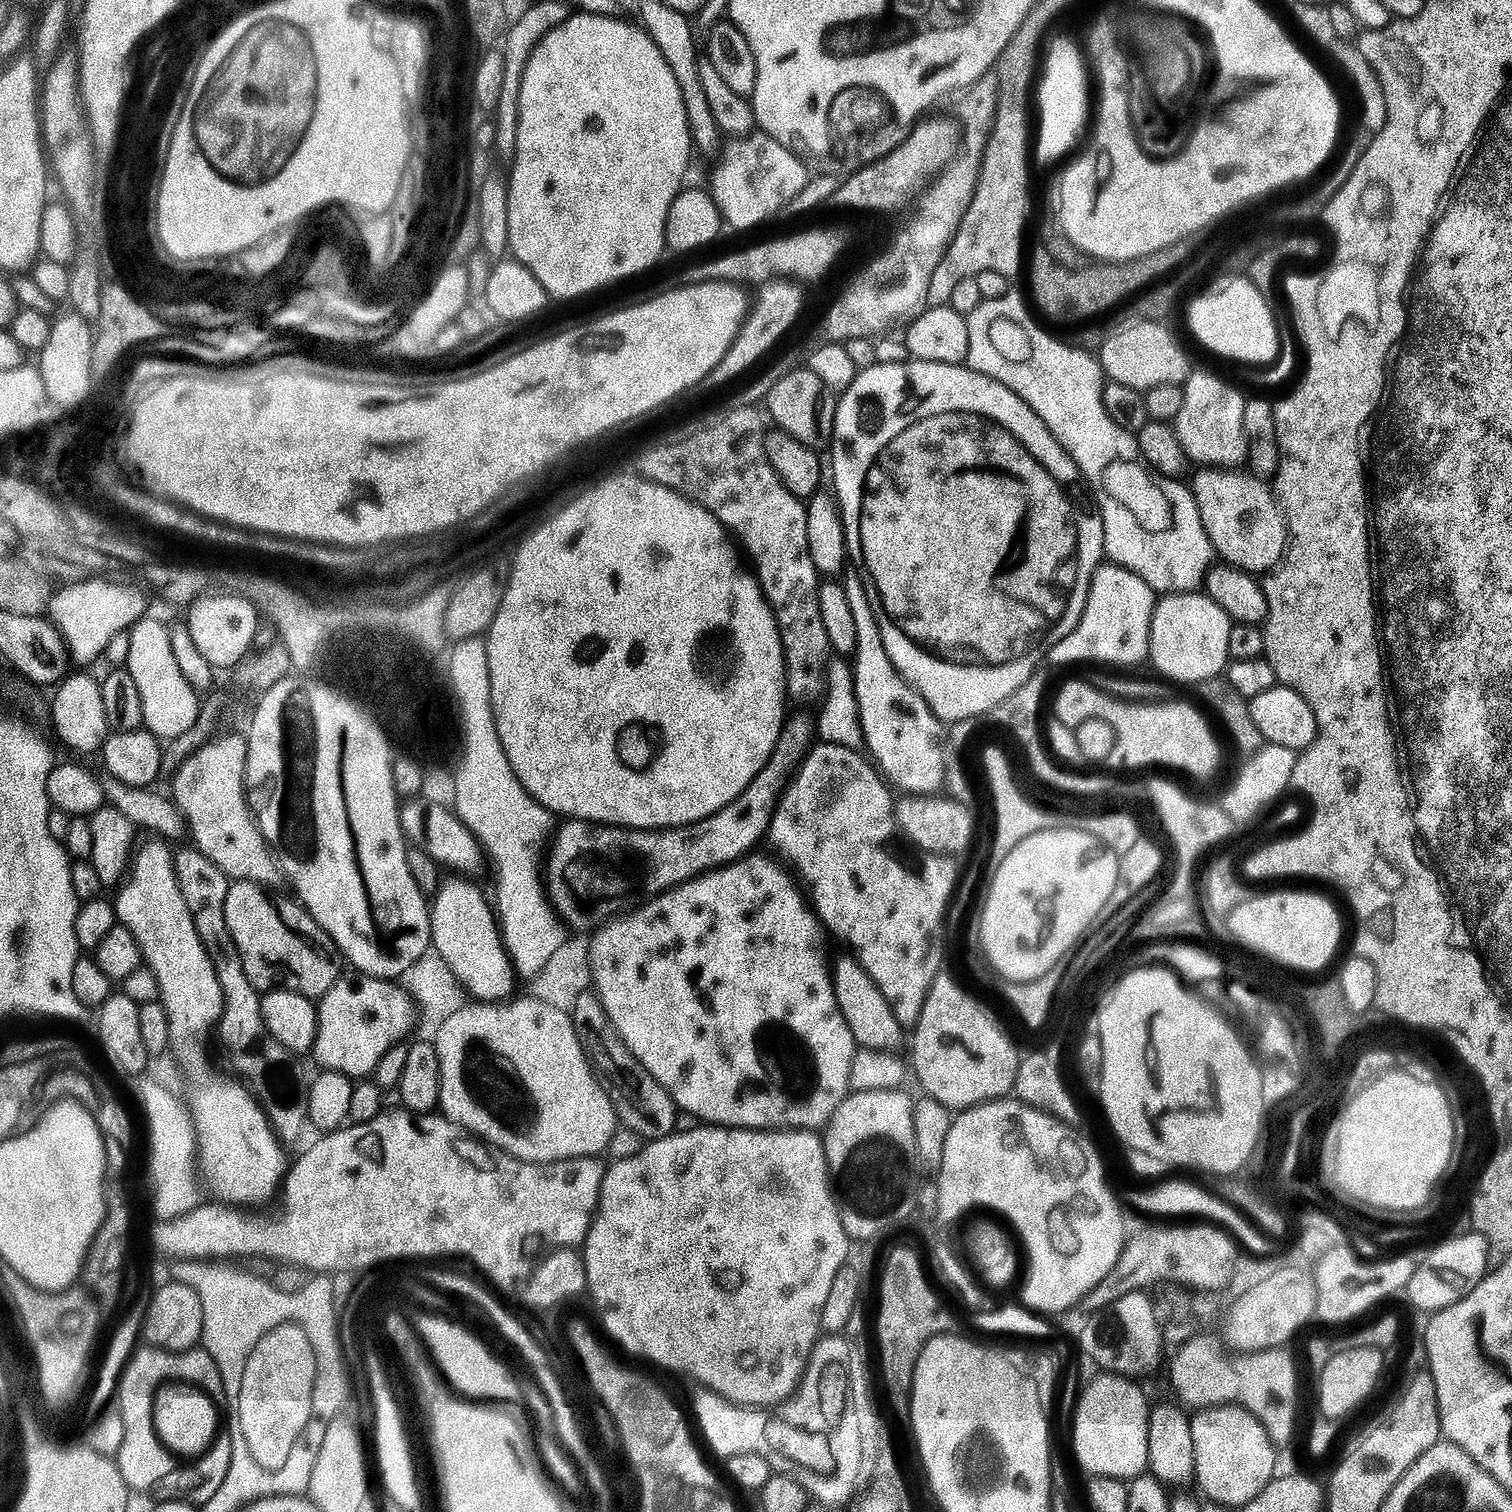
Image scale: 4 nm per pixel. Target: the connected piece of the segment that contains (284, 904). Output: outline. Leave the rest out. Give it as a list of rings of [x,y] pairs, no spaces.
[[[232,880],[228,885],[224,903],[226,926],[240,955],[242,970],[257,990],[286,988],[289,992],[300,992],[309,998],[322,997],[342,975],[340,949],[326,934],[326,930],[322,930],[322,926],[314,922],[314,918],[304,909],[303,904],[291,895],[279,896],[278,892],[254,881]]]

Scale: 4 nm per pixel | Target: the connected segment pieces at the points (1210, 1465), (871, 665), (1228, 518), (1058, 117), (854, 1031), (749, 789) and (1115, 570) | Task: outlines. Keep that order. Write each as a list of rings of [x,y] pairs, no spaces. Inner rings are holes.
[[[1227,1402],[1228,1404],[1220,1404],[1217,1408],[1208,1408],[1204,1406],[1199,1409],[1200,1412],[1197,1416],[1191,1417],[1192,1425],[1190,1426],[1190,1438],[1194,1442],[1194,1462],[1196,1463],[1196,1474],[1194,1477],[1195,1483],[1200,1483],[1200,1488],[1209,1496],[1212,1500],[1217,1500],[1220,1504],[1234,1504],[1234,1506],[1241,1506],[1250,1502],[1257,1494],[1272,1481],[1274,1473],[1277,1471],[1276,1468],[1276,1453],[1278,1448],[1275,1444],[1272,1444],[1271,1440],[1267,1436],[1267,1432],[1264,1429],[1263,1424],[1260,1422],[1258,1417],[1248,1412],[1247,1408],[1235,1403]]]
[[[854,566],[845,567],[842,572],[842,583],[846,592],[847,605],[850,606],[851,617],[854,618],[856,648],[850,655],[850,665],[853,676],[854,694],[857,696],[858,718],[861,720],[862,736],[882,736],[872,738],[866,745],[871,759],[879,766],[886,775],[887,781],[900,788],[899,791],[909,795],[935,795],[939,793],[948,777],[946,770],[946,752],[944,744],[947,745],[945,721],[935,716],[930,706],[924,700],[924,695],[917,692],[907,680],[901,676],[899,670],[890,662],[890,654],[886,654],[886,646],[882,646],[882,634],[874,614],[870,610],[870,602],[866,598],[866,590],[862,586],[860,571]]]
[[[1201,467],[1196,477],[1190,480],[1192,497],[1198,506],[1202,526],[1212,543],[1212,551],[1223,563],[1241,568],[1243,572],[1264,574],[1275,569],[1284,559],[1284,549],[1288,543],[1288,525],[1284,523],[1284,514],[1273,485],[1261,478],[1255,471],[1244,472],[1240,468]]]
[[[1058,33],[1058,36],[1051,36],[1045,41],[1042,50],[1042,61],[1040,64],[1040,71],[1036,80],[1034,88],[1034,108],[1038,110],[1038,136],[1034,138],[1032,144],[1032,152],[1034,160],[1042,166],[1050,166],[1056,160],[1060,159],[1064,153],[1066,153],[1070,144],[1074,140],[1074,132],[1076,130],[1076,124],[1073,121],[1074,115],[1084,115],[1087,110],[1089,113],[1090,104],[1088,108],[1088,97],[1090,97],[1092,90],[1086,86],[1086,80],[1082,78],[1082,70],[1080,70],[1080,64],[1078,64],[1078,58],[1074,58],[1076,54],[1076,48],[1070,44],[1068,37],[1065,33]]]
[[[851,954],[840,956],[831,965],[832,989],[838,1002],[838,1010],[842,1010],[842,1018],[846,1018],[846,1026],[850,1026],[850,1034],[861,1048],[873,1048],[879,1052],[892,1052],[900,1044],[902,1026],[898,1018],[894,1018],[894,1010],[890,1010],[890,1002],[878,990],[874,978],[866,974],[866,970]]]
[[[800,710],[797,716],[789,715],[785,719],[778,738],[778,742],[775,743],[775,750],[771,752],[770,758],[764,764],[762,770],[755,775],[754,779],[747,784],[746,789],[742,790],[741,794],[738,794],[738,798],[734,798],[731,802],[727,803],[726,806],[717,810],[714,814],[708,815],[706,819],[697,820],[690,824],[680,824],[678,827],[666,827],[666,828],[642,828],[642,829],[629,829],[627,831],[626,840],[620,840],[617,844],[595,844],[594,841],[588,840],[591,836],[600,836],[603,832],[606,832],[605,825],[593,824],[590,820],[573,820],[571,818],[565,819],[563,821],[564,825],[560,829],[553,831],[550,836],[550,841],[552,840],[552,845],[548,848],[548,861],[546,859],[542,864],[542,880],[546,885],[546,893],[548,899],[551,901],[552,908],[555,909],[555,913],[558,915],[560,920],[563,921],[569,929],[573,928],[588,928],[587,930],[595,929],[597,926],[604,923],[605,920],[617,915],[625,907],[625,905],[632,906],[637,903],[637,901],[643,902],[651,897],[658,895],[661,891],[668,888],[672,888],[674,885],[678,885],[683,881],[686,881],[694,876],[699,876],[704,871],[708,871],[711,868],[720,867],[723,864],[728,864],[730,861],[739,859],[741,856],[749,853],[756,845],[754,845],[759,839],[762,840],[768,831],[769,818],[772,815],[772,810],[775,807],[775,802],[778,801],[781,792],[783,791],[785,785],[787,784],[792,773],[795,771],[797,765],[800,761],[804,759],[805,753],[811,748],[814,737],[817,735],[817,721],[807,716],[807,711]],[[576,844],[576,849],[573,852],[564,853],[564,848],[572,848]]]
[[[1101,562],[1094,570],[1086,604],[1074,630],[1056,641],[1046,656],[1056,664],[1072,664],[1075,660],[1097,660],[1100,664],[1140,664],[1149,659],[1148,639],[1151,616],[1157,597],[1152,587],[1138,574],[1120,564]]]

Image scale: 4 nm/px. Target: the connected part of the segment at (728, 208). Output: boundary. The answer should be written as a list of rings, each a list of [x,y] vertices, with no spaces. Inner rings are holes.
[[[764,132],[733,135],[719,149],[720,161],[712,172],[710,191],[723,223],[732,228],[752,228],[768,220],[779,208],[788,208],[810,179],[809,166],[782,142]]]

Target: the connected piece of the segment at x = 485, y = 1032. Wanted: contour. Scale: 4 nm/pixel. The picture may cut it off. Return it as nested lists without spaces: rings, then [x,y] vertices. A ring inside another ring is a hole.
[[[531,994],[518,996],[503,1002],[467,1002],[456,1014],[442,1022],[434,1041],[440,1063],[439,1111],[471,1135],[487,1142],[493,1149],[507,1152],[509,1156],[516,1156],[527,1164],[552,1164],[556,1160],[569,1160],[579,1156],[599,1157],[607,1149],[618,1121],[610,1098],[604,1093],[604,1087],[598,1083],[592,1067],[588,1065],[586,1054],[578,1042],[578,1034],[574,1034],[571,1015],[567,1011],[556,1009],[554,1005],[547,1005]]]

